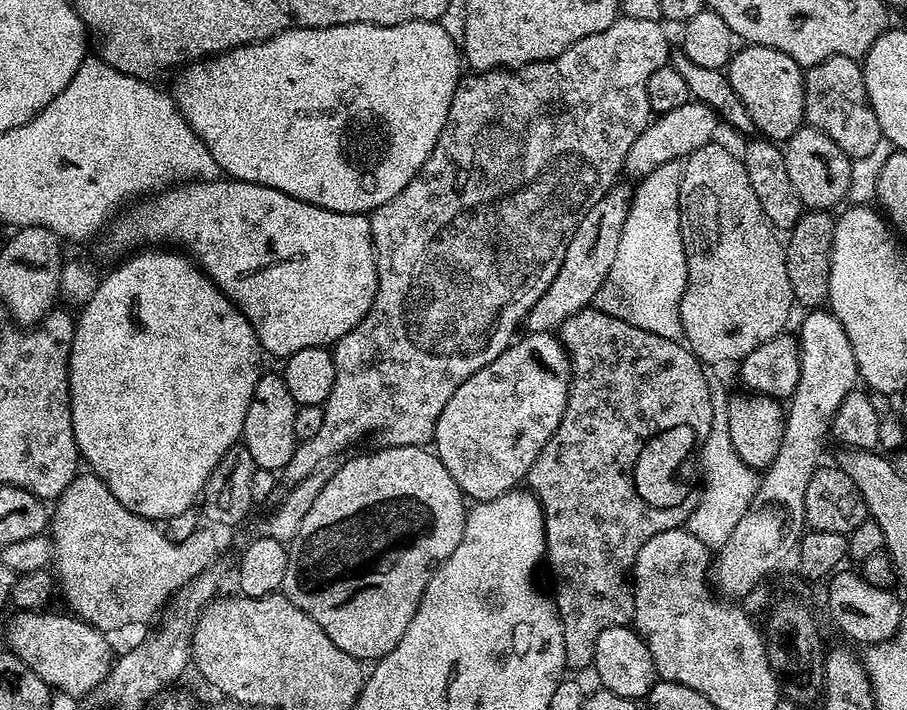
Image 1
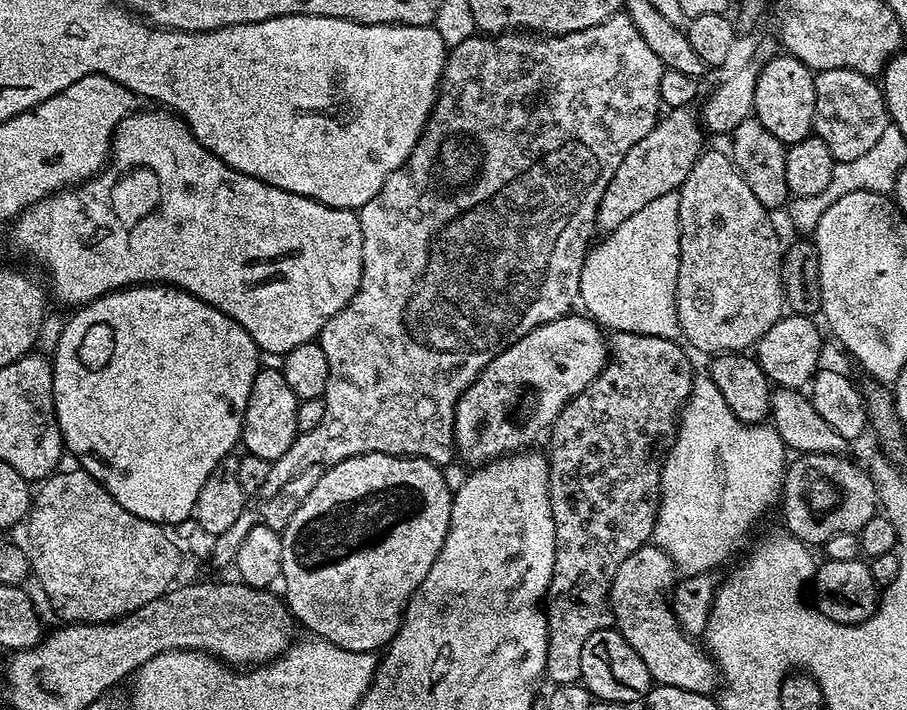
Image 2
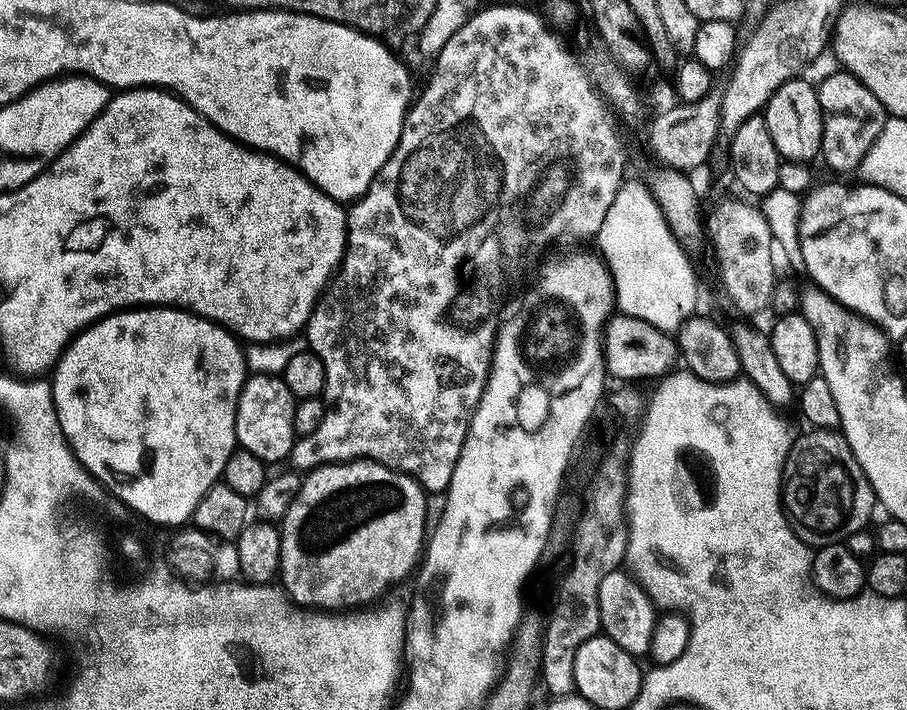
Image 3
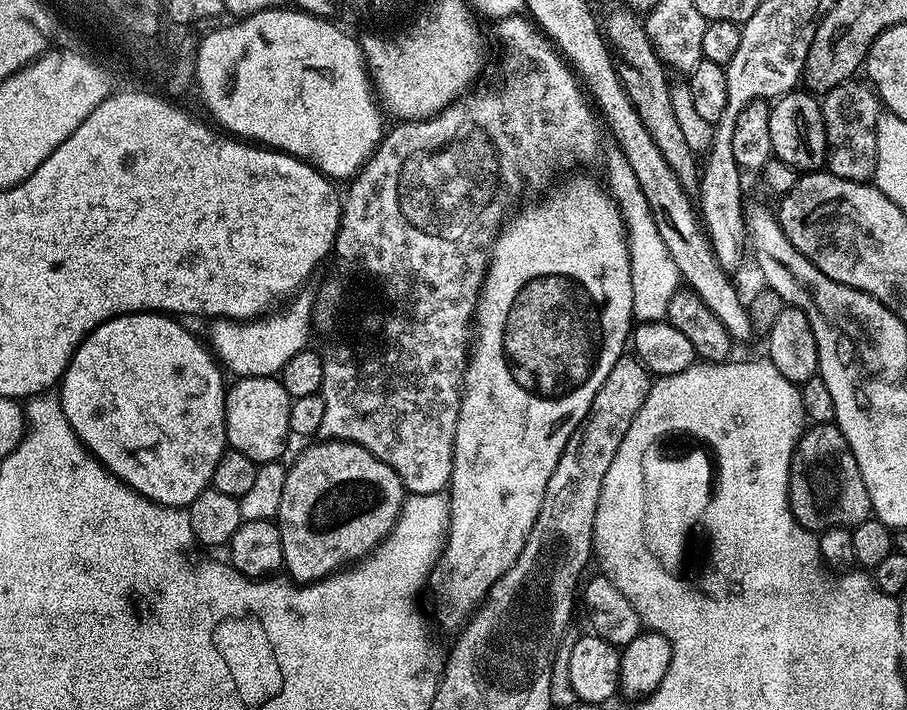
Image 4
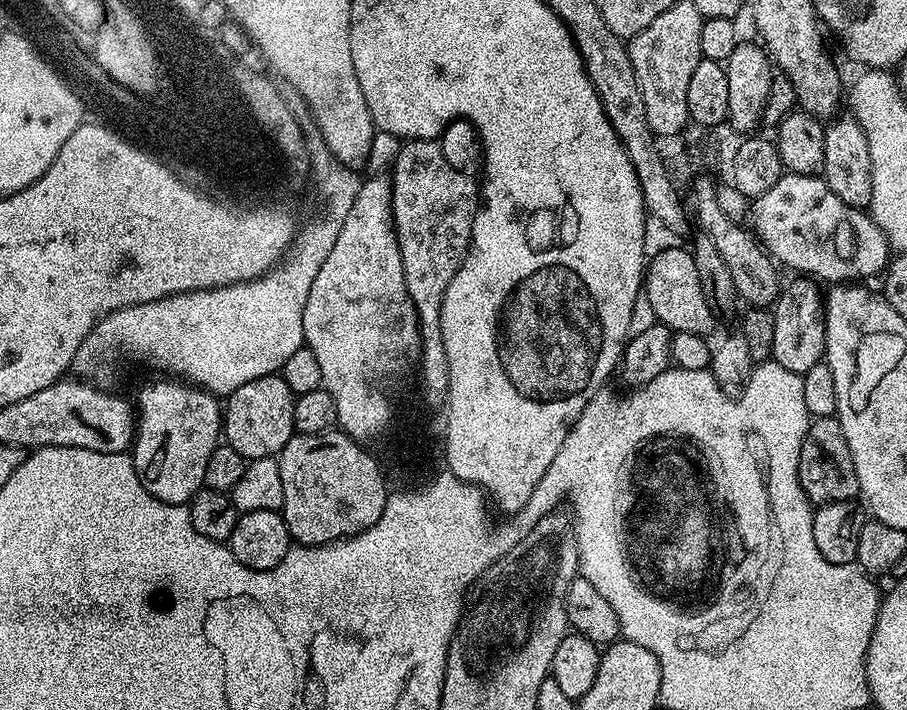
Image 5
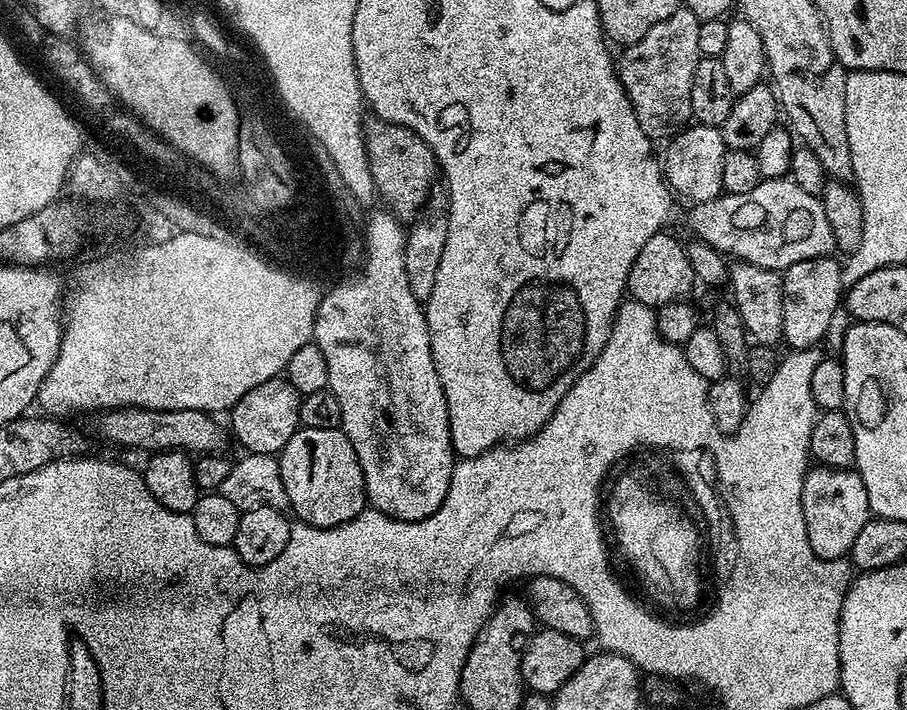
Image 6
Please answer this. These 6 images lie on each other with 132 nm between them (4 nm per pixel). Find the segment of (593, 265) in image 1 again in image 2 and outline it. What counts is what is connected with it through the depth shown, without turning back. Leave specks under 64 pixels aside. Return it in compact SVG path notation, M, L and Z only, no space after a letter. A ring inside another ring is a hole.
M691 107L671 109L657 119L654 130L650 130L638 146L630 146L630 154L622 158L622 166L614 170L614 178L610 178L606 194L602 194L596 215L596 226L601 233L613 232L626 218L638 214L642 206L650 206L654 198L662 198L683 186L694 162L706 148L701 117L692 111Z

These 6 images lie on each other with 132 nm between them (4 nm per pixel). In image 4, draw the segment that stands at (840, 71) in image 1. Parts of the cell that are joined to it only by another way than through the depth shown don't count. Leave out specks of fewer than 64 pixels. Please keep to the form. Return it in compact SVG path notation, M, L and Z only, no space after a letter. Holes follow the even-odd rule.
M853 78L823 93L820 109L824 115L824 129L828 143L827 171L847 180L868 182L876 175L876 151L878 150L878 134L876 127L882 115L882 105L879 96L867 83L859 84L859 79Z

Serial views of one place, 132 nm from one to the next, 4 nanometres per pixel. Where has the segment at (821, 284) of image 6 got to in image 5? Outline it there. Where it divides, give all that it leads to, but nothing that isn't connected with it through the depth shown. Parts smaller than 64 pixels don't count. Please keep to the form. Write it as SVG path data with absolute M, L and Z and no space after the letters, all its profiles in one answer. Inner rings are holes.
M792 278L783 285L771 309L774 318L774 346L771 359L791 372L804 373L821 363L824 355L824 296L822 288L812 278Z

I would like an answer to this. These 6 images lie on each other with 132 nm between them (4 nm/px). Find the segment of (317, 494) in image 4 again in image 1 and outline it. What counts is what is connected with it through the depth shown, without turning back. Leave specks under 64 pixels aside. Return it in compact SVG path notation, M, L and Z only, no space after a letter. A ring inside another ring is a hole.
M384 446L379 450L369 456L345 459L334 478L326 482L314 506L302 518L298 534L287 545L288 565L282 589L298 610L310 614L326 630L326 638L338 650L346 650L361 662L380 660L398 646L430 578L458 550L466 519L466 497L435 451L424 446Z

